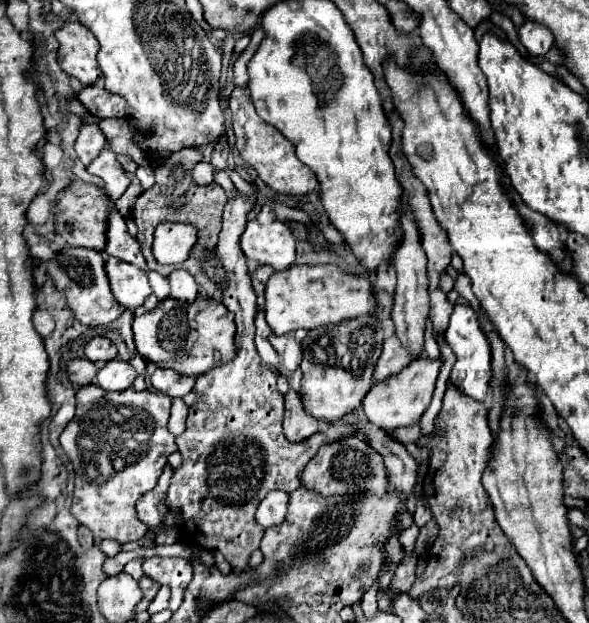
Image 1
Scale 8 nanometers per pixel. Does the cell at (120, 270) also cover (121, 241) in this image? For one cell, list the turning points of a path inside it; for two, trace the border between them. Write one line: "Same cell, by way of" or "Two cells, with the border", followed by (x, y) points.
Two cells, with the border (105, 257), (116, 257), (121, 261), (126, 261), (128, 264), (136, 265), (136, 268), (139, 268), (141, 271), (146, 272)

